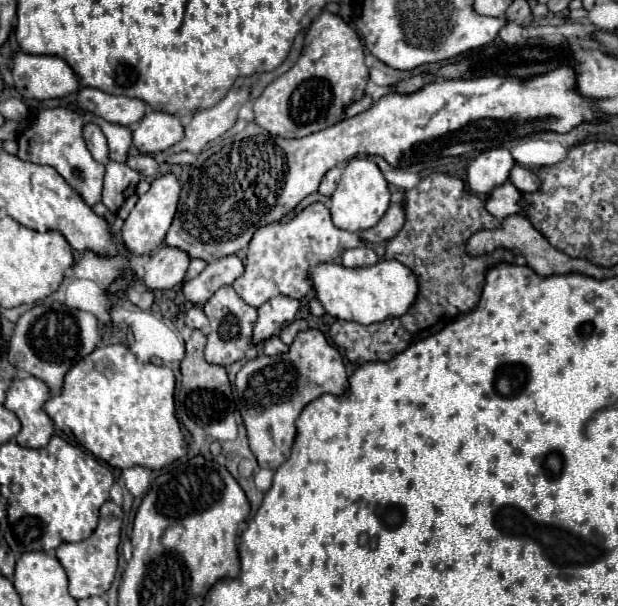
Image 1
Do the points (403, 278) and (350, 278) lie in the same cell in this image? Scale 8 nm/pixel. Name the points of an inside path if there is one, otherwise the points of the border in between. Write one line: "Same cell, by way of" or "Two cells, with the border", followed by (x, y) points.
Same cell, by way of (395, 288)

